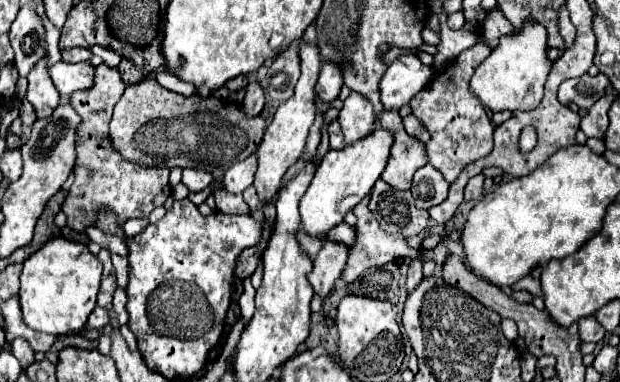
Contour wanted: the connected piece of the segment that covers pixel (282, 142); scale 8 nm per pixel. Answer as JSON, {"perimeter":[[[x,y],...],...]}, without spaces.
{"perimeter":[[[300,41],[300,67],[302,67],[302,75],[300,75],[300,79],[296,83],[294,95],[276,109],[276,113],[272,117],[272,123],[266,127],[262,143],[260,143],[258,151],[256,151],[258,171],[256,171],[254,187],[258,191],[260,201],[272,201],[272,197],[278,193],[286,169],[300,159],[300,155],[302,155],[302,151],[306,147],[310,127],[314,125],[314,119],[316,119],[316,99],[318,97],[316,97],[314,89],[316,89],[318,73],[320,73],[320,67],[322,67],[320,49],[316,49],[316,43]]]}

